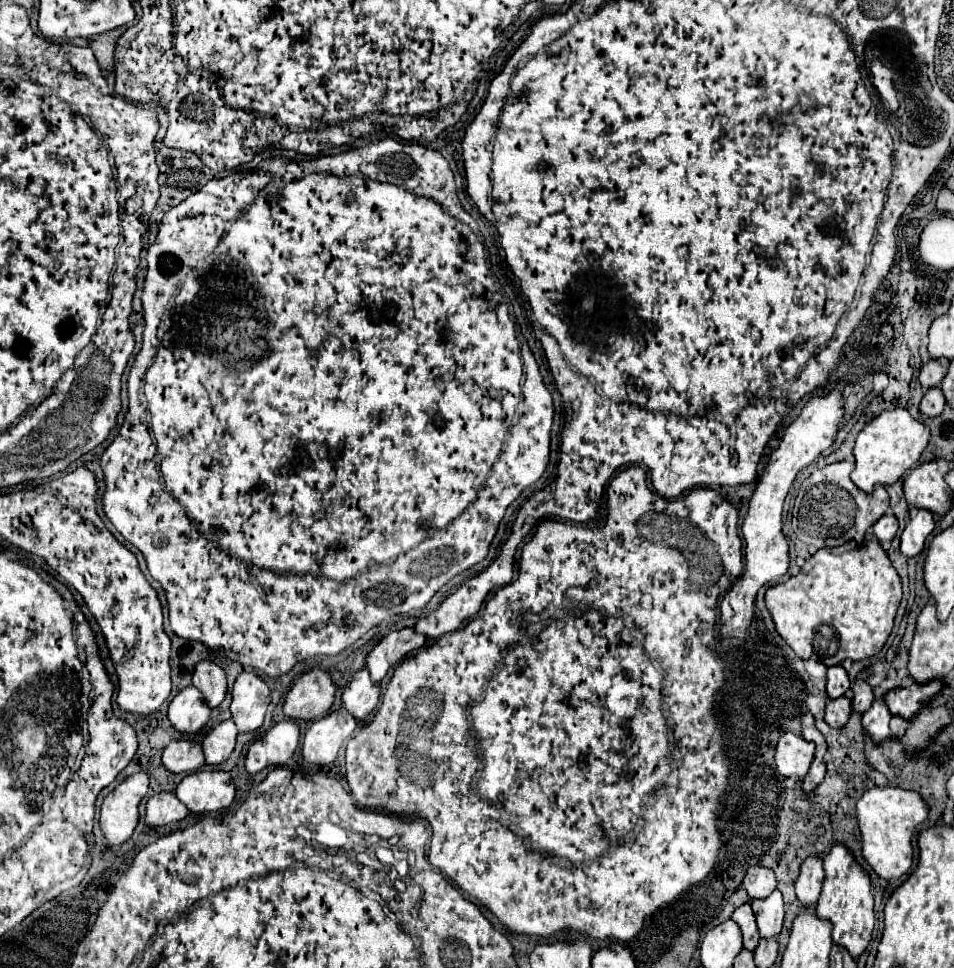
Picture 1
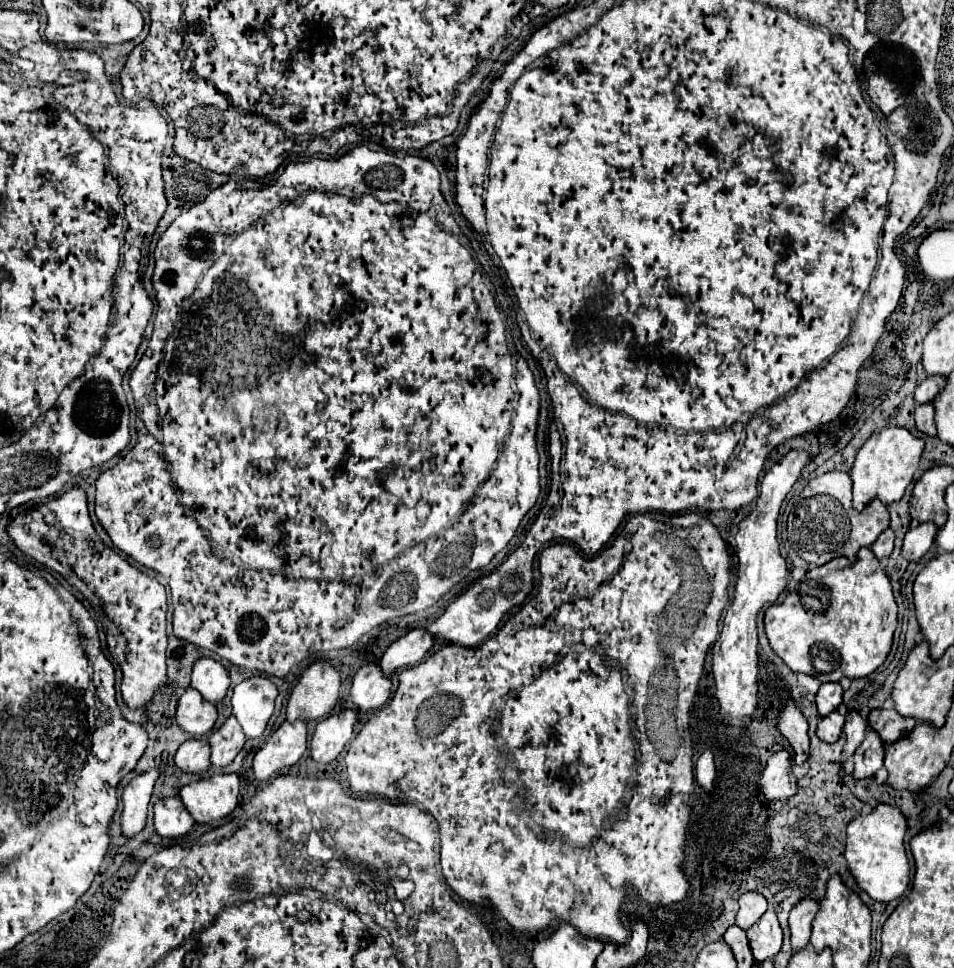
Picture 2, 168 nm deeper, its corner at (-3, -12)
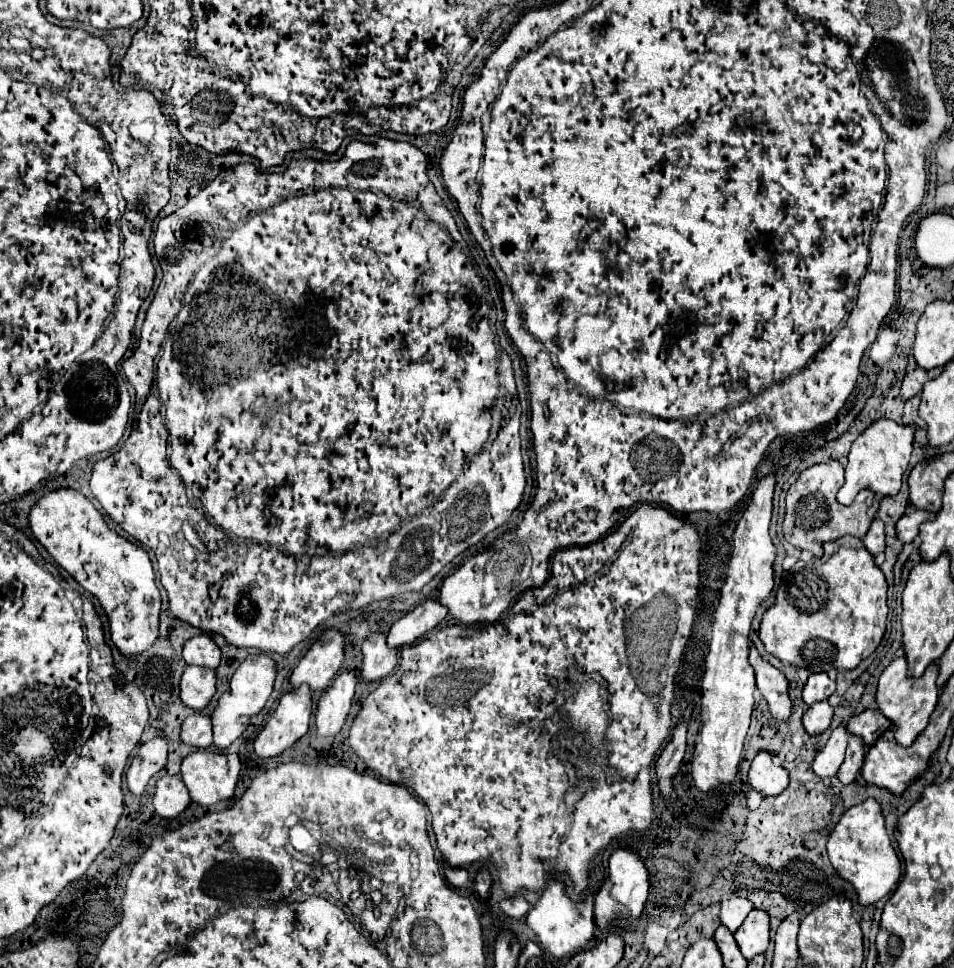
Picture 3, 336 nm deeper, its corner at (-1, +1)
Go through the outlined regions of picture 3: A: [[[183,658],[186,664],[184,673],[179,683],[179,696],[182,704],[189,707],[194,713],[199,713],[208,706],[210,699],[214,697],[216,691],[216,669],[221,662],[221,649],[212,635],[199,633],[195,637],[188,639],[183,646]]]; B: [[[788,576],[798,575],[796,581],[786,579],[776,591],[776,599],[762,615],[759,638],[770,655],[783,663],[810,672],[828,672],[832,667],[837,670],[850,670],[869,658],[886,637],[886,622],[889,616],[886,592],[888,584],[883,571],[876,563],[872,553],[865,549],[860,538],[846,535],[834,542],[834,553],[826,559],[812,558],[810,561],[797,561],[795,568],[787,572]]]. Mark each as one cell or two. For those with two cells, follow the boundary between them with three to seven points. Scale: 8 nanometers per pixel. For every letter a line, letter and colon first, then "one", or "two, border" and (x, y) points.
A: two, border (186, 666), (203, 666), (215, 671)
B: one

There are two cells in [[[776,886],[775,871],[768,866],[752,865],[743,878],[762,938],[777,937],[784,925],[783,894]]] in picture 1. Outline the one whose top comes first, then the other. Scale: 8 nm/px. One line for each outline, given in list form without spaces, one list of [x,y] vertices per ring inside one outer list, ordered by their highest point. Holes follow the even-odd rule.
[[[752,865],[744,875],[742,887],[749,899],[767,898],[776,890],[775,871],[768,866]]]
[[[776,889],[767,898],[749,899],[749,901],[756,916],[760,937],[777,937],[784,925],[785,911],[782,892]]]

